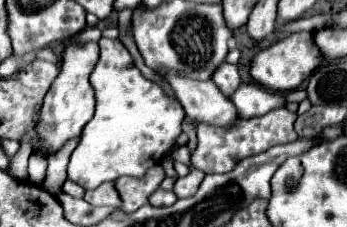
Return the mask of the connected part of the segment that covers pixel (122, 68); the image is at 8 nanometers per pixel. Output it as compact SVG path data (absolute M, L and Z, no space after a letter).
M100 39L98 45L100 59L90 73L90 85L96 93L96 113L90 123L86 123L68 165L68 179L84 189L96 189L122 175L144 177L148 167L160 163L164 155L174 149L184 119L180 103L140 73L132 55L118 39Z

